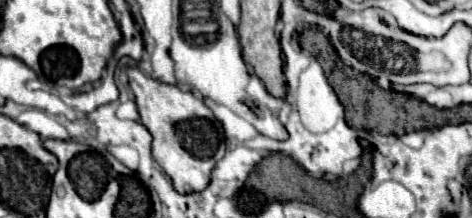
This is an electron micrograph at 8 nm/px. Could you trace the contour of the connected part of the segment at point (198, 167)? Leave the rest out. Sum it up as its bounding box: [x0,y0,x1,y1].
[128,67,222,193]

